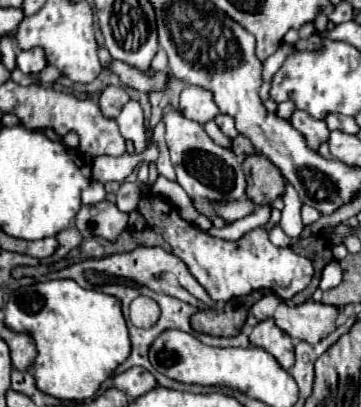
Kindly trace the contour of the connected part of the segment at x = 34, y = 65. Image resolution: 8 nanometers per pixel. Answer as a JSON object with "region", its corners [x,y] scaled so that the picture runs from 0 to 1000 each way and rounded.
{"region":[[[114,115],[80,120],[80,125],[53,125],[47,130],[47,165],[69,179],[69,184],[102,184],[130,165],[125,150],[125,125]]]}

